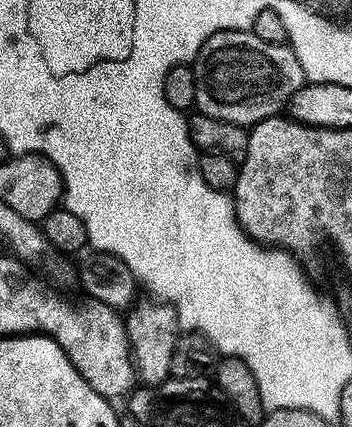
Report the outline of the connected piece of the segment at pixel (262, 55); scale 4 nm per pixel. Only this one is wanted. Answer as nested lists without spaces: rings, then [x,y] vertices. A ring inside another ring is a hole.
[[[245,29],[214,33],[199,49],[193,68],[197,79],[195,109],[244,127],[282,114],[291,96],[305,83],[303,68],[290,44],[265,43]]]

